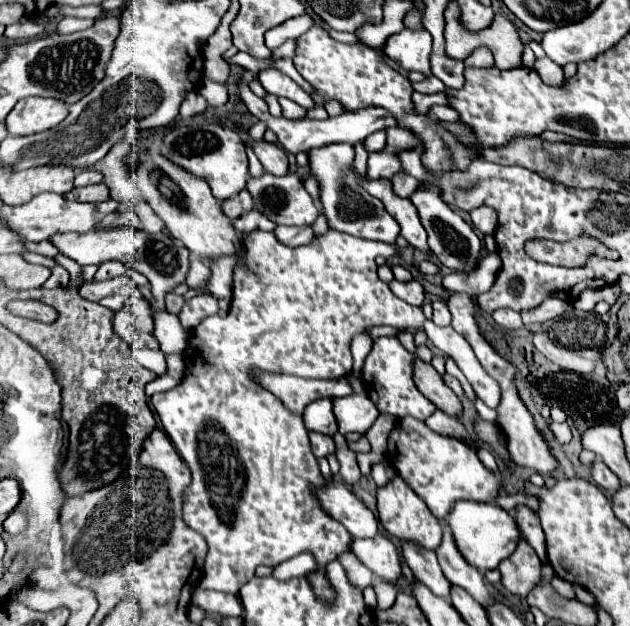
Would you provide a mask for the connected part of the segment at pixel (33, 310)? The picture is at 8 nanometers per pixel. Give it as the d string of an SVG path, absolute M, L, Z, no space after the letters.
M12 299L8 303L8 311L18 317L36 319L42 323L54 323L58 319L58 311L38 299Z

